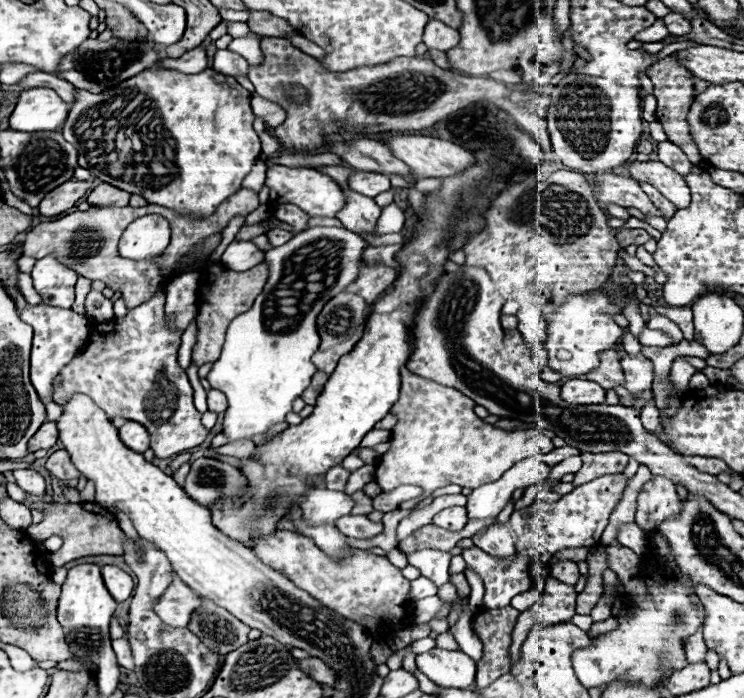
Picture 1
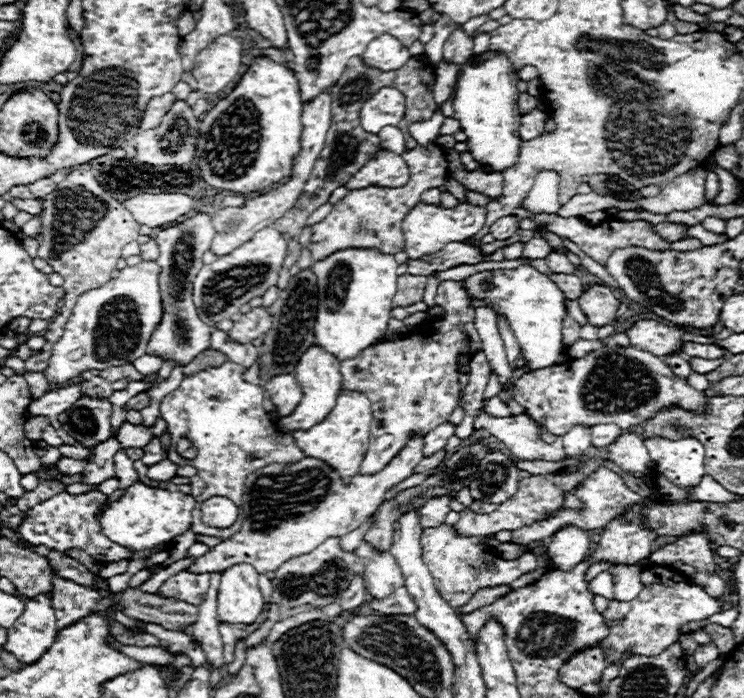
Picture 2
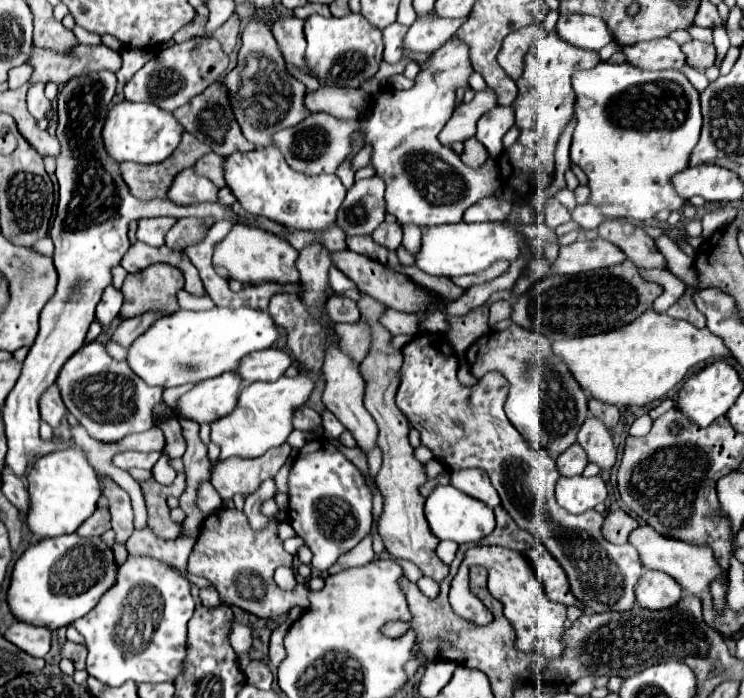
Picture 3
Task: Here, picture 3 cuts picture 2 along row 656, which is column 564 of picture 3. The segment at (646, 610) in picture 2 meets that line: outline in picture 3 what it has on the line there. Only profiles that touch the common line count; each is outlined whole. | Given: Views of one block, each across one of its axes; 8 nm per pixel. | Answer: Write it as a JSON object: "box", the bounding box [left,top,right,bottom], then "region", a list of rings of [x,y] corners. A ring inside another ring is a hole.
{"box":[464,546,566,658],"region":[[[474,546],[464,556],[466,564],[480,564],[488,568],[490,594],[502,602],[504,616],[516,630],[516,648],[522,652],[534,652],[542,648],[546,658],[556,658],[562,654],[562,632],[566,622],[566,606],[548,600],[543,584],[536,580],[536,570],[528,556],[502,546]]]}

